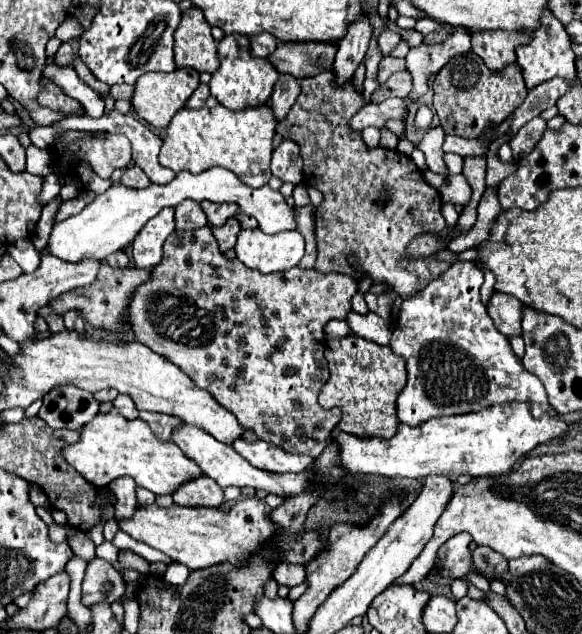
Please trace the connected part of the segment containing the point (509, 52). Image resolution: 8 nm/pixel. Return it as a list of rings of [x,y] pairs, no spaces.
[[[474,32],[472,50],[488,64],[492,72],[500,72],[516,62],[516,48],[528,44],[526,32]]]

